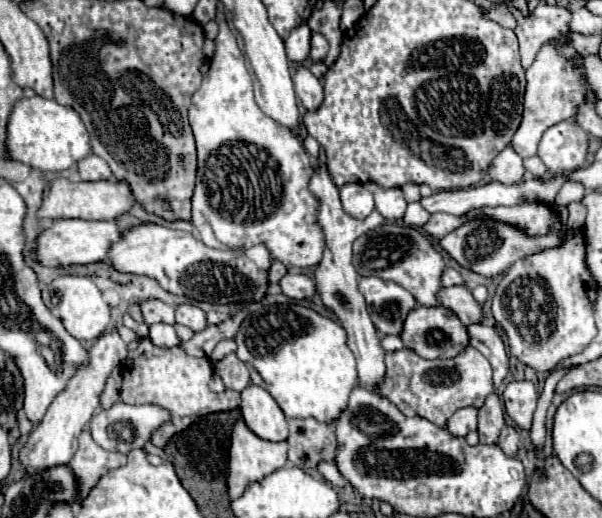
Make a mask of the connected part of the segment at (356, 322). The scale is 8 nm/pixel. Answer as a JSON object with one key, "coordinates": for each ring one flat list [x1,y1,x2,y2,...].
{"coordinates":[[319,163,313,169,313,177,309,179,309,191,313,193,313,197,317,197,317,225,321,229,321,233,325,233,325,251,323,251,323,259,315,269,315,287,317,293,323,301,325,307,329,307,337,319,339,325,347,331,347,345,353,351,355,359,357,359,357,371,359,371,359,383,361,385,369,385,373,393,379,395,379,385,385,379,385,349,381,347,379,335,375,325,371,323,371,317,365,309,365,299,357,289,357,281,359,275,351,263,351,249,353,249,353,241,371,231,377,229,379,225,385,223,385,219,381,217,381,213,373,211,365,221,359,221,351,215,347,215,341,207,339,201,339,189,333,183,333,177,327,169,327,165]]}

